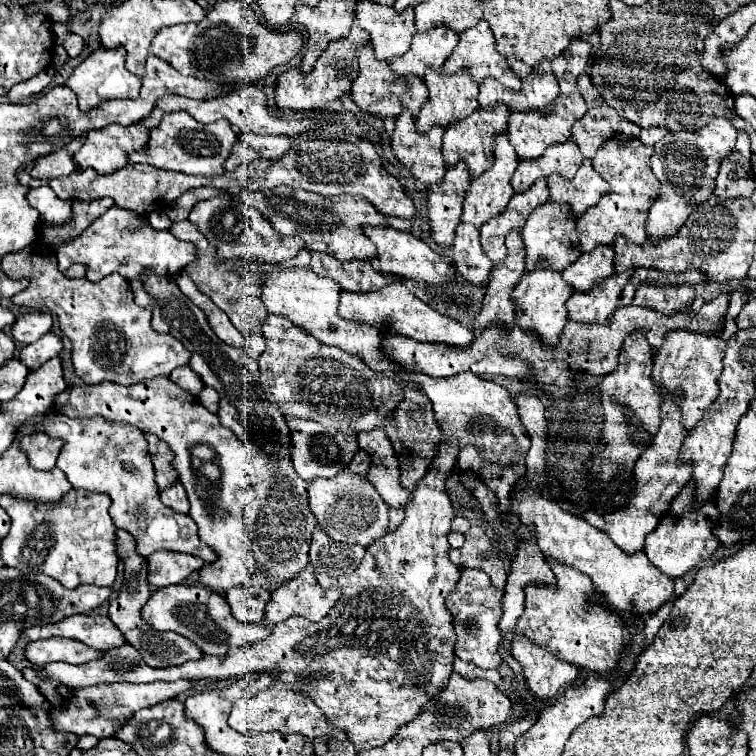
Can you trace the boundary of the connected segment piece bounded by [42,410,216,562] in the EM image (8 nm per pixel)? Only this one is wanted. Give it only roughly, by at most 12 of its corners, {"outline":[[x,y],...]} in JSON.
{"outline":[[44,414],[72,486],[106,492],[136,554],[216,560],[188,514],[160,502],[140,430]]}

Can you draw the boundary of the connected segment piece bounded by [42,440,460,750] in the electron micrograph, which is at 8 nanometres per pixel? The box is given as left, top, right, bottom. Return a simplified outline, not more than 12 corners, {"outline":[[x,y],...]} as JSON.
{"outline":[[438,444],[320,622],[172,668],[124,642],[42,670],[64,686],[300,686],[358,750],[384,746],[452,674],[446,598],[460,446]]}

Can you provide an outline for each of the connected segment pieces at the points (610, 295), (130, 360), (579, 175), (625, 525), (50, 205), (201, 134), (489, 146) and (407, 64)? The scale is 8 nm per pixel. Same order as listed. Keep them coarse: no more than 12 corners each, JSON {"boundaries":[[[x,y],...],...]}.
{"boundaries":[[[632,270],[566,302],[576,322],[608,322]],[[46,246],[2,258],[48,308],[84,384],[170,376],[188,350],[128,280],[66,278]],[[582,162],[572,180],[548,176],[550,198],[576,216],[600,202],[608,182]],[[682,394],[664,396],[662,424],[636,460],[632,496],[604,514],[624,552],[644,538],[690,482]],[[50,186],[28,190],[26,200],[40,212],[36,234],[64,226],[72,218],[72,200]],[[164,114],[130,162],[222,174],[238,134],[226,120]],[[508,106],[478,108],[448,124],[446,166],[464,160],[472,178],[492,166],[492,136]],[[448,26],[416,32],[410,50],[392,58],[396,76],[422,78],[446,62],[458,34]]]}

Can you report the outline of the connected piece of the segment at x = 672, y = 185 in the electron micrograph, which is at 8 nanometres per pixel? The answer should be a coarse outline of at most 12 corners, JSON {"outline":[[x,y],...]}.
{"outline":[[728,118],[654,144],[662,184],[646,234],[664,238],[710,198],[736,144]]}

